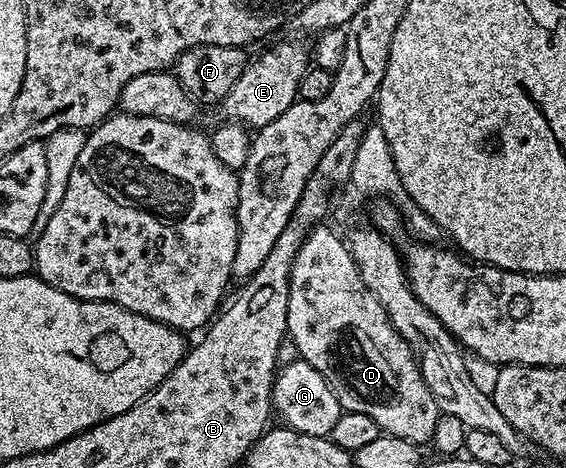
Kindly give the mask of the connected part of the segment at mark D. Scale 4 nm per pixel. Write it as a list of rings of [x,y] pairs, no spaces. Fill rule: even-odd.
[[[322,224],[310,233],[297,259],[297,264],[293,267],[293,281],[289,291],[289,311],[287,312],[288,337],[291,339],[291,346],[293,342],[294,348],[301,353],[298,354],[300,361],[311,364],[311,368],[318,370],[329,381],[329,386],[337,393],[337,399],[342,411],[363,412],[363,416],[371,416],[371,420],[375,420],[375,424],[379,424],[381,431],[393,434],[396,438],[402,438],[408,442],[416,442],[418,444],[432,443],[439,411],[435,396],[431,396],[431,392],[423,380],[421,369],[417,363],[417,357],[414,356],[413,349],[409,347],[407,340],[403,340],[403,336],[399,336],[399,332],[395,332],[387,312],[383,312],[383,304],[379,304],[379,300],[373,295],[371,288],[367,288],[367,284],[363,284],[363,276],[359,276],[359,268],[351,256],[346,239],[342,235],[340,238],[335,231],[328,230],[327,227],[328,225]]]

